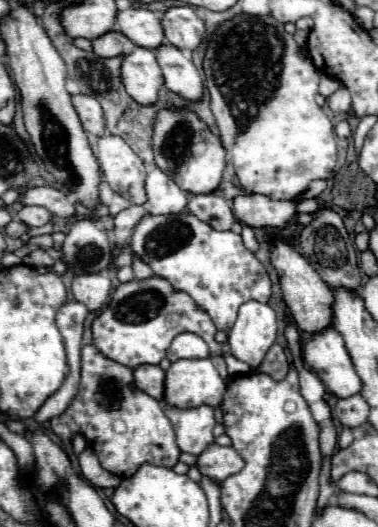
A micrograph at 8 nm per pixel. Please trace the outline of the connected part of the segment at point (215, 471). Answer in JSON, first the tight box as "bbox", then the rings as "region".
{"bbox":[197,444,245,482],"region":[[[211,444],[203,454],[197,456],[197,468],[203,476],[209,476],[211,480],[223,482],[227,476],[237,474],[243,470],[245,462],[241,454],[235,448],[223,448],[217,444]]]}

